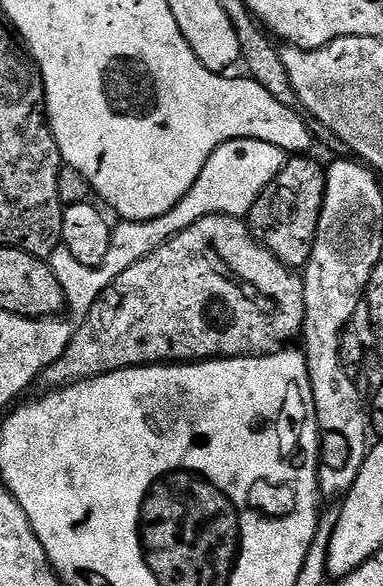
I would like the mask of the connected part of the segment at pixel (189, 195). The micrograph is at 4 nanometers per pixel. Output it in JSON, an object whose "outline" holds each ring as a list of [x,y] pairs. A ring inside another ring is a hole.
{"outline":[[[255,137],[246,139],[234,139],[230,143],[222,143],[210,159],[206,159],[206,167],[202,167],[202,175],[198,175],[198,183],[186,191],[186,195],[164,217],[150,219],[149,221],[121,220],[112,230],[112,242],[110,243],[110,255],[98,268],[82,267],[74,255],[63,247],[52,252],[50,264],[58,283],[64,292],[64,300],[69,310],[86,315],[91,311],[92,304],[106,292],[113,283],[134,263],[146,259],[158,247],[162,247],[170,239],[174,239],[186,227],[201,221],[203,217],[238,217],[247,218],[250,207],[258,199],[270,182],[282,171],[286,155],[278,147],[270,143],[262,143]]]}

